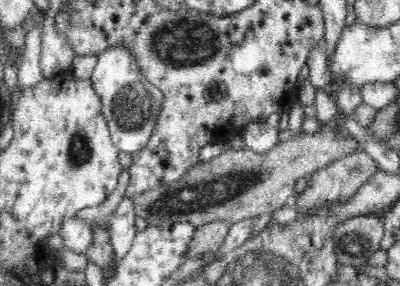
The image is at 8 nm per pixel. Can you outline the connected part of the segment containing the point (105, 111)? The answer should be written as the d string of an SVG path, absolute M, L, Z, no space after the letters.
M125 41L116 45L105 49L98 56L91 80L95 92L102 100L102 115L109 125L113 145L120 151L134 154L142 151L153 138L165 102L165 93L146 79L132 46L128 46Z

